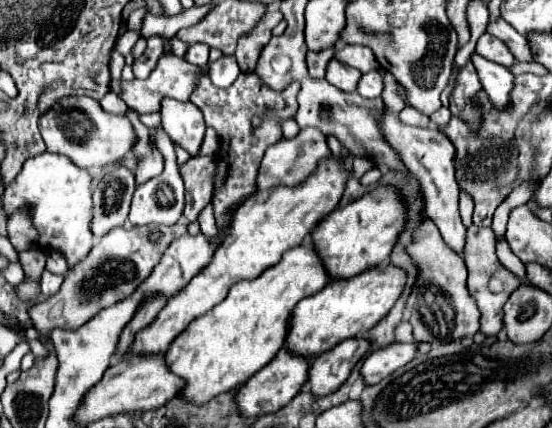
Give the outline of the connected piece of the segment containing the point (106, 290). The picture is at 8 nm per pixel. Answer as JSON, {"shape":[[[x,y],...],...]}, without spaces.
{"shape":[[[146,224],[146,226],[132,226],[132,228],[114,228],[106,234],[84,258],[78,266],[74,266],[60,288],[58,294],[38,302],[30,308],[32,322],[44,334],[54,326],[76,330],[90,318],[94,318],[102,308],[112,306],[118,300],[128,298],[152,272],[152,268],[160,262],[164,250],[170,246],[174,238],[180,238],[186,232],[186,224],[174,226],[160,226],[160,224]]]}

